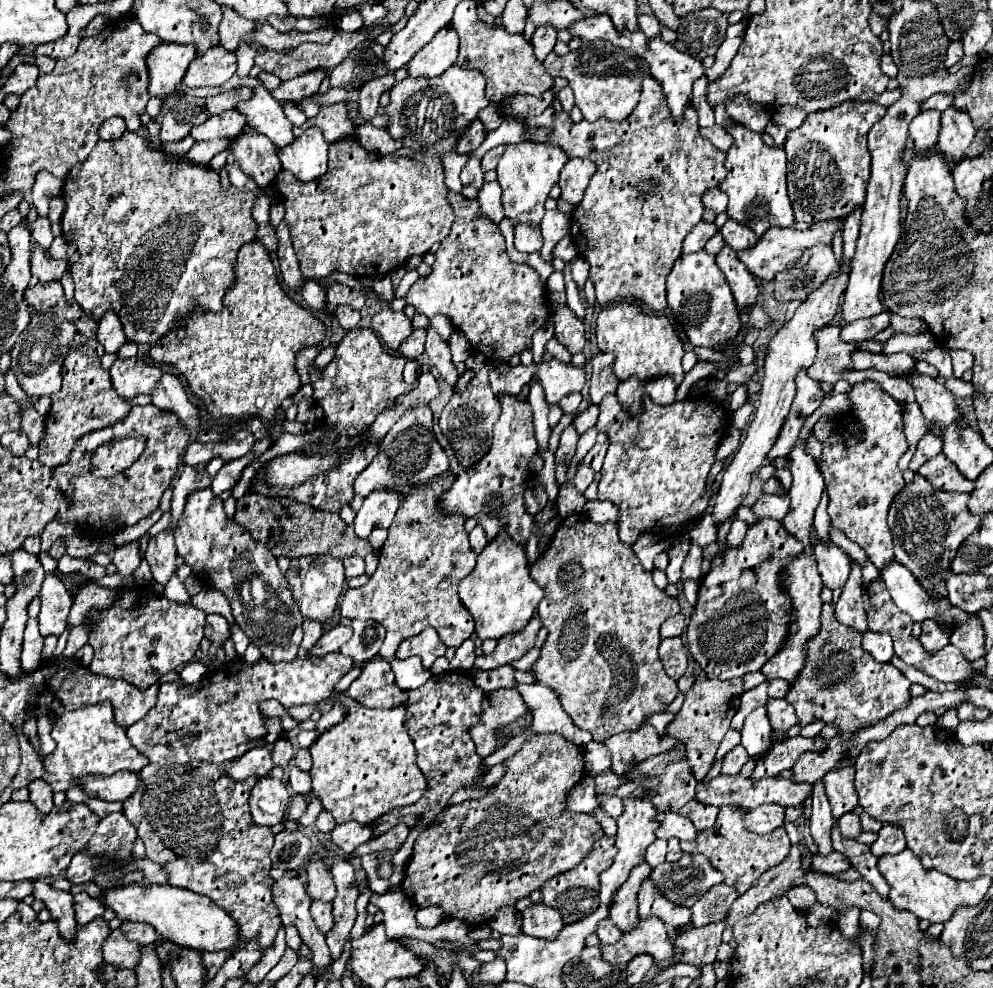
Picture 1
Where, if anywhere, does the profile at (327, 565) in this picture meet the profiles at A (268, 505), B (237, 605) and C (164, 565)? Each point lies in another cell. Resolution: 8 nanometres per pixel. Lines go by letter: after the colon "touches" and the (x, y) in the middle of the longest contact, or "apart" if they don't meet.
A: touches (317, 555)
B: touches (293, 597)
C: apart

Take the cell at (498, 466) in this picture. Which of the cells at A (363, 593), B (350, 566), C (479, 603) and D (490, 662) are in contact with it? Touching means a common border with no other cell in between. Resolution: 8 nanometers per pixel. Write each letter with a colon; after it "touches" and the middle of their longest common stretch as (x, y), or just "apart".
A: touches (441, 507)
B: apart
C: touches (508, 535)
D: apart

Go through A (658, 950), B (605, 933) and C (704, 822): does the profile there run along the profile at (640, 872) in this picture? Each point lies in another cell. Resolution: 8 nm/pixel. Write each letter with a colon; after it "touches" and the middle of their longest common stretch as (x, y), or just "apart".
A: touches (634, 928)
B: touches (616, 924)
C: apart

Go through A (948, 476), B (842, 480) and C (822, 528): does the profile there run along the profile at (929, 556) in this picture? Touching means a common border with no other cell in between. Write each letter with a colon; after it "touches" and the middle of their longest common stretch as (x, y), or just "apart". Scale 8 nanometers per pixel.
A: touches (938, 488)
B: touches (887, 520)
C: apart

